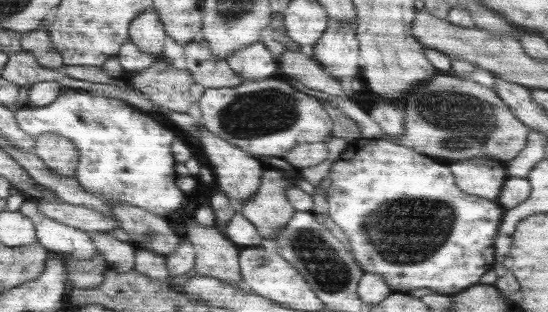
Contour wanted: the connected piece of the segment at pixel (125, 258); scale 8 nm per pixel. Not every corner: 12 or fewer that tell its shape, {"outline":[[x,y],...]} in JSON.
{"outline":[[104,232],[90,237],[109,270],[134,271],[135,247]]}

